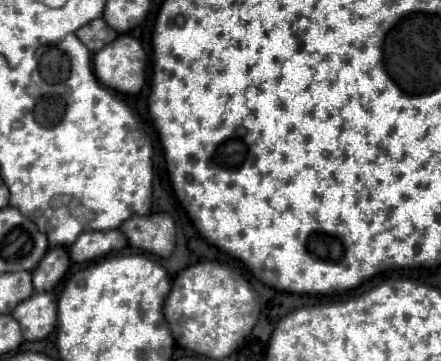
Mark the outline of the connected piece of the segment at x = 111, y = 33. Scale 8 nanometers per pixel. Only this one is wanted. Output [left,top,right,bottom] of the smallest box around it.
[76,18,118,52]

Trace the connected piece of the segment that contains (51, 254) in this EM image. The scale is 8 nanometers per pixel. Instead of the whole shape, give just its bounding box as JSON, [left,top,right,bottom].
[32,246,70,292]

